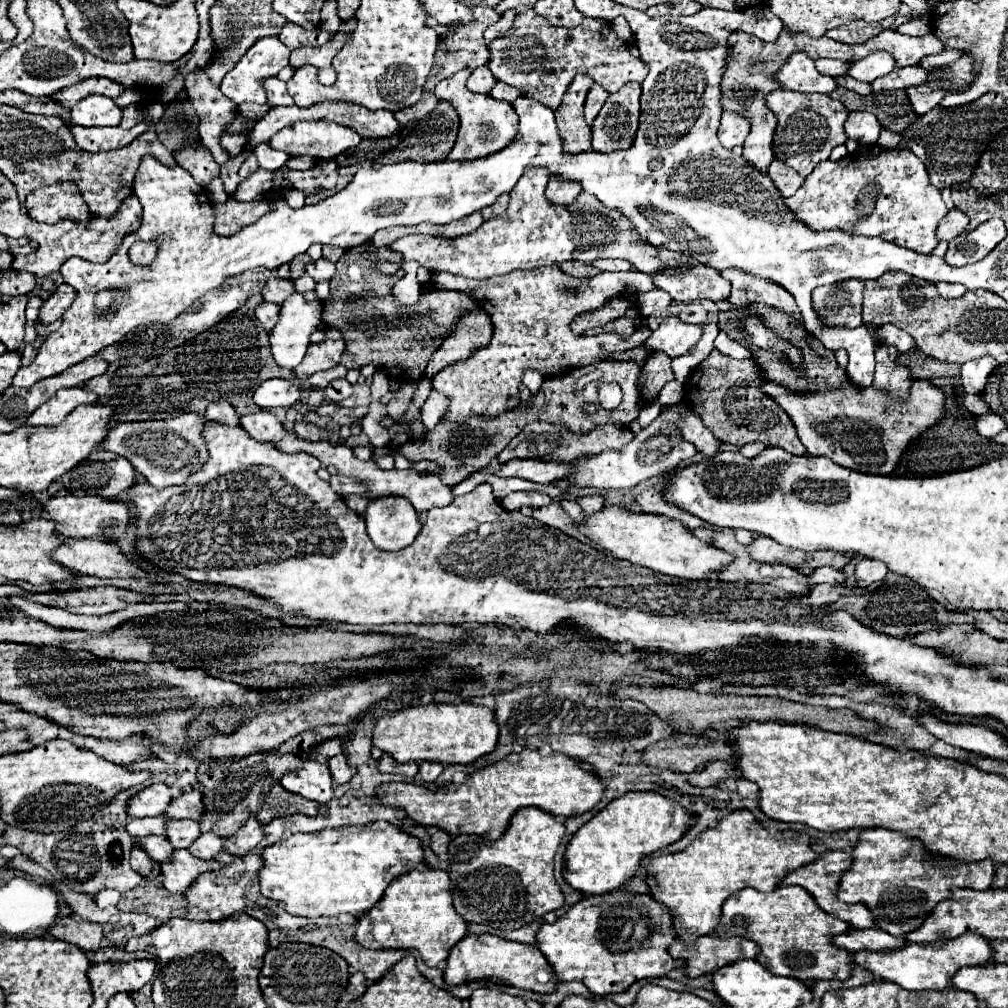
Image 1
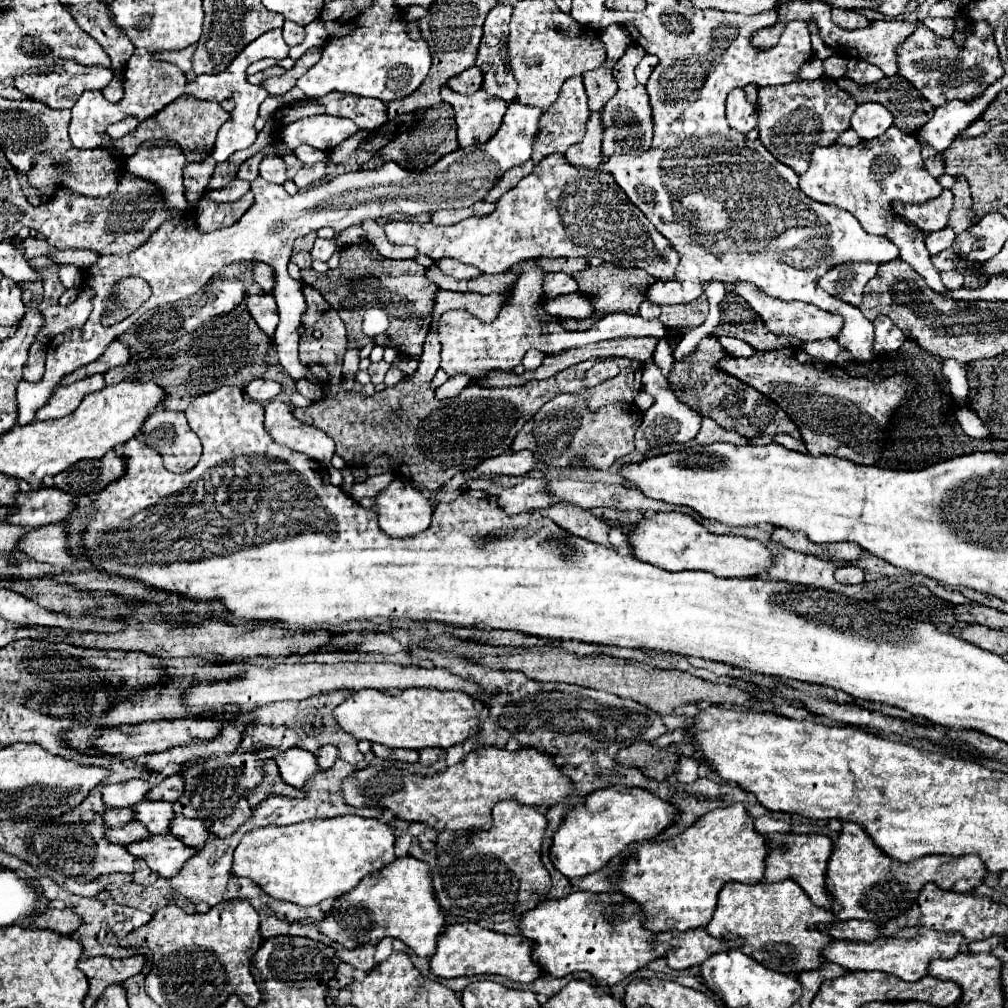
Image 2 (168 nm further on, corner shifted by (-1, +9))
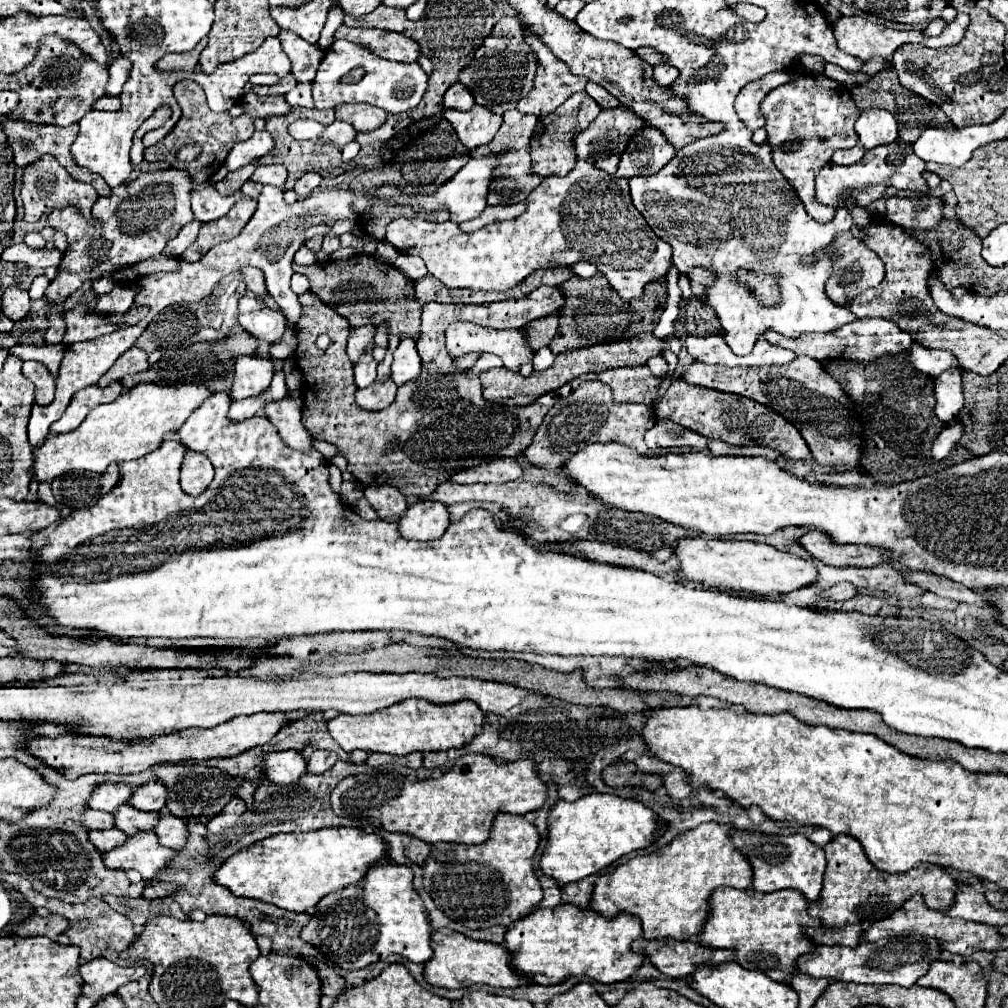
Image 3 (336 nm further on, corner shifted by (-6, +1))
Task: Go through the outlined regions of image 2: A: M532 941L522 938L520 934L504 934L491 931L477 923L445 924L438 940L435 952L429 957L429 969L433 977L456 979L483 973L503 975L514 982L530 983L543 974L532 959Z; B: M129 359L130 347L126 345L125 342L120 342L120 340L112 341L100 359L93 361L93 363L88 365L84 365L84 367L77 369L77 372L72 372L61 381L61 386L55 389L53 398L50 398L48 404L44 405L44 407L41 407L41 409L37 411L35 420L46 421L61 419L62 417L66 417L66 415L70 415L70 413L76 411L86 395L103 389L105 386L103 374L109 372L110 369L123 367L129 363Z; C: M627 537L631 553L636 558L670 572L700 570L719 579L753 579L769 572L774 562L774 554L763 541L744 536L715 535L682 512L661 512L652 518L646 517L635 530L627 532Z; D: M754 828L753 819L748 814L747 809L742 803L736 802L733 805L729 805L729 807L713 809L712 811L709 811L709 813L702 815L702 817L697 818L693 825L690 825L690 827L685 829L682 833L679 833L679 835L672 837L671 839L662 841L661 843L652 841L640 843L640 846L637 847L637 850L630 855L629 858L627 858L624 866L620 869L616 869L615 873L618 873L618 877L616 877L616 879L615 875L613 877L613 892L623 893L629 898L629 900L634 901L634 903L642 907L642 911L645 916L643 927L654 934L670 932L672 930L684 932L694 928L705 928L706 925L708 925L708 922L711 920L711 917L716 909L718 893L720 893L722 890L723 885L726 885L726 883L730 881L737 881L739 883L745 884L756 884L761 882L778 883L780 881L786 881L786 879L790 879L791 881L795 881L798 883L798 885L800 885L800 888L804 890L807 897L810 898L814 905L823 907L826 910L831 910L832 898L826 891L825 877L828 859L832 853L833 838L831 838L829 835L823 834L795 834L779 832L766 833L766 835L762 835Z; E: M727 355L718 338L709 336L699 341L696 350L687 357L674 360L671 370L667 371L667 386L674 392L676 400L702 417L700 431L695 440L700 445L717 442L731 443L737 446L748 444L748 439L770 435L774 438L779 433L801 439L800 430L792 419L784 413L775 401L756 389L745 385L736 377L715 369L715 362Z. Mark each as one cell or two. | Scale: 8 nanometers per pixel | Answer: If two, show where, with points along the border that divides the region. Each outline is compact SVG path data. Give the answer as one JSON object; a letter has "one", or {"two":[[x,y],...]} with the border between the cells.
{"A":"one","B":{"two":[[102,374],[96,373],[85,379],[76,380],[61,386]]},"C":"one","D":{"two":[[763,835],[766,844],[762,874],[763,881]]},"E":{"two":[[702,418],[711,418],[724,428],[733,430],[748,438]]}}

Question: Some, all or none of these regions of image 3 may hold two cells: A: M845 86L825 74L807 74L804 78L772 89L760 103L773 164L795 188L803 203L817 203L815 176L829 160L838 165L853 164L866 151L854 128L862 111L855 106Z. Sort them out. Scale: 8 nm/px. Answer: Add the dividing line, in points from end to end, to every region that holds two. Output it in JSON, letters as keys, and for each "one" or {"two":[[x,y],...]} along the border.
{"A":{"two":[[858,142],[853,146],[842,149],[837,148],[830,156],[831,159]]}}

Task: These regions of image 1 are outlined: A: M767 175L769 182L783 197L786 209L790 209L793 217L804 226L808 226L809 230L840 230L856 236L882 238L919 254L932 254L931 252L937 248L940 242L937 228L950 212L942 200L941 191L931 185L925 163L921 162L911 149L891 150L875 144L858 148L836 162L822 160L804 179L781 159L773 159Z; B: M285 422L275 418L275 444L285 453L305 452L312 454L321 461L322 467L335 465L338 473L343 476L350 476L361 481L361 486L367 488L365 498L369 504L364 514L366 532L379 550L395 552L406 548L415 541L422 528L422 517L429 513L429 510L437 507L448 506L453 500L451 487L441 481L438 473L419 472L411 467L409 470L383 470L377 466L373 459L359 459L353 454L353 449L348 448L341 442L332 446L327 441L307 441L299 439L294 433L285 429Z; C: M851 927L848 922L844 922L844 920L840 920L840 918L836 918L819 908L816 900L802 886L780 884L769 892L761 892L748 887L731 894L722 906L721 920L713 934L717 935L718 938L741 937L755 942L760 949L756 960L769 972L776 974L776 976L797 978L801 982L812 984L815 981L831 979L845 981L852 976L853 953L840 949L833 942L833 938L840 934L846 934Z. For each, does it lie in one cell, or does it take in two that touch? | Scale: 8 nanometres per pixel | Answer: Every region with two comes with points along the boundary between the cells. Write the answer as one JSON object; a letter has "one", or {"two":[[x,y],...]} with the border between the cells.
{"A":{"two":[[804,179],[796,190],[784,199]]},"B":{"two":[[369,501],[386,496],[402,496],[422,516]]},"C":"one"}

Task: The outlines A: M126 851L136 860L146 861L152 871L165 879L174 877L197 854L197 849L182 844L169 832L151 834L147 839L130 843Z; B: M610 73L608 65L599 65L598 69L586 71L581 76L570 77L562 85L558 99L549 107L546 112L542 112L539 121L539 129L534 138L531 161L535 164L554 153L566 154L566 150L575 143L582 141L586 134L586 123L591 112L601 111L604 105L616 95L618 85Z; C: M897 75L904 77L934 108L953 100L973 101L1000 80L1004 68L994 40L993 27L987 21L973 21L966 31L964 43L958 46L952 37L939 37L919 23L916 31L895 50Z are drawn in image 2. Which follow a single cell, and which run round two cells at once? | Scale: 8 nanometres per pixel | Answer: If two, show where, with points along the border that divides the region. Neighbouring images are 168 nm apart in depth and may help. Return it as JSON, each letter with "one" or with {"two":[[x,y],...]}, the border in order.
{"A":"one","B":{"two":[[581,75],[587,98],[586,102],[591,111]]},"C":"one"}

